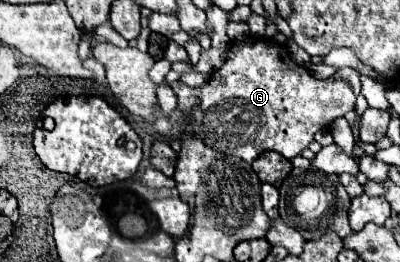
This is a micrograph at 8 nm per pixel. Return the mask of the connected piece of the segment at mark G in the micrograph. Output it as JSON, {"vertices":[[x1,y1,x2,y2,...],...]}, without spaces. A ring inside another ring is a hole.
{"vertices":[[262,37,234,41,224,65,210,75,210,79,206,81,204,87,190,89,190,87,182,85,180,81,176,81,172,85,172,89,178,97,176,109,170,115,166,115,158,109,154,119,150,121,150,127,160,137,164,137,168,143,174,143,174,141,182,141,184,125,186,125,186,129,194,137,202,139,208,147,218,149,220,153,236,155,236,157,244,159,246,163,254,163,258,159,258,155,262,155,268,149,278,151,286,159,294,159,296,155,300,155,304,149,310,147,310,143,314,141,314,135,324,125,330,125,332,119,342,117,348,111,352,111,354,101,356,101,356,95,352,93,352,87,346,81,340,81,334,77,314,79,306,67,296,65,290,59,286,45,276,45,270,39,264,41]]}

